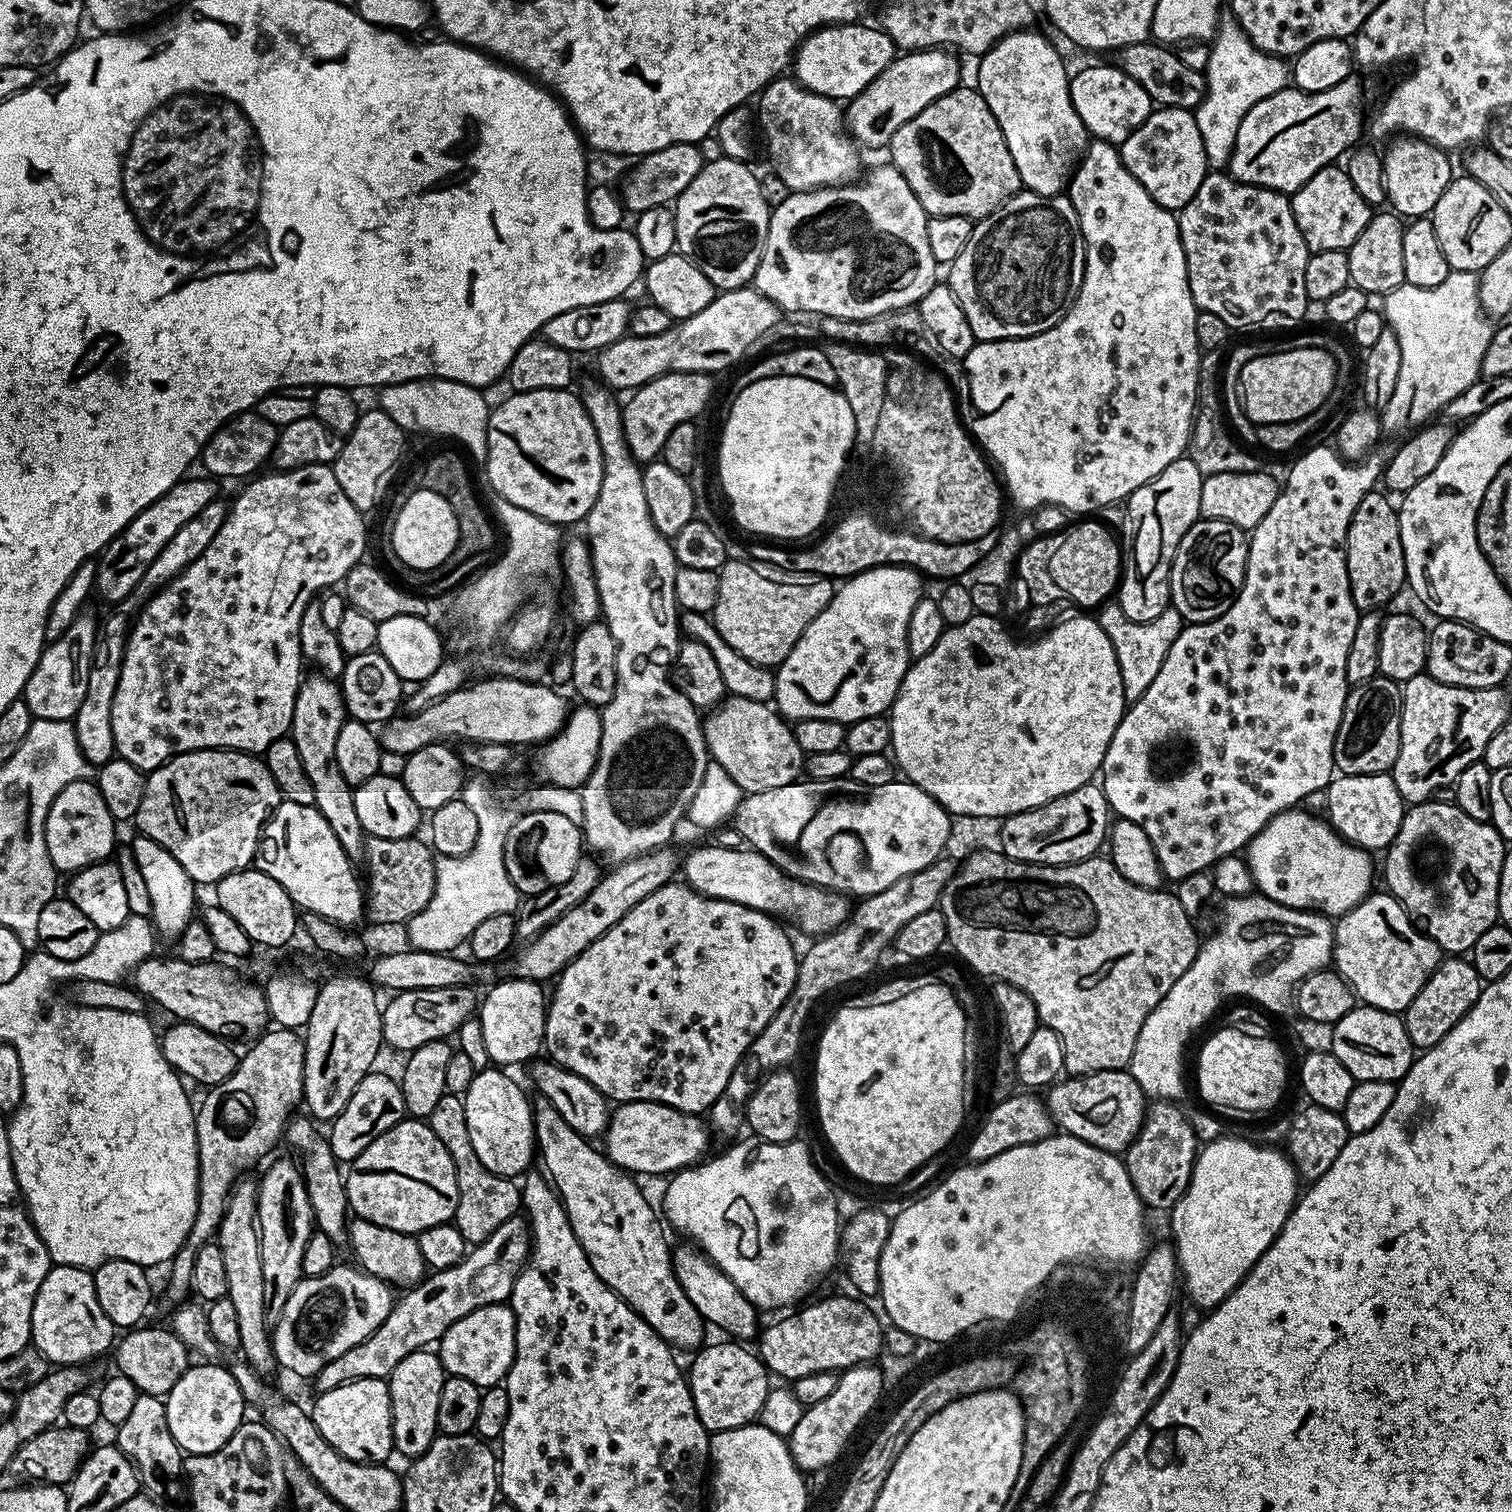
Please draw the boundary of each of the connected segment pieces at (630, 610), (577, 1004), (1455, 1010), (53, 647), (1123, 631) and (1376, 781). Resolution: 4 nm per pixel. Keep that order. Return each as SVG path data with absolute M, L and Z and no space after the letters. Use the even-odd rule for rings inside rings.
M599 382L586 385L584 392L582 391L584 409L590 418L590 422L594 422L594 434L598 434L598 446L602 450L602 486L598 486L598 498L594 498L594 506L590 506L588 515L582 521L582 528L588 531L586 533L588 552L592 555L592 569L596 579L602 619L607 624L610 634L614 634L614 642L616 643L616 693L614 698L610 698L610 702L604 705L600 713L602 718L602 742L598 750L598 762L594 766L590 778L582 786L582 836L585 845L587 847L589 845L593 849L590 849L593 853L598 852L610 860L612 864L632 860L634 857L641 856L642 853L665 847L671 841L669 839L673 836L680 820L682 822L688 815L690 802L694 802L694 794L698 791L698 786L702 782L702 774L706 774L706 766L710 762L708 747L704 741L704 725L701 713L692 705L690 698L686 698L686 694L682 694L676 689L675 683L670 679L670 673L673 671L682 639L678 623L678 609L674 598L674 574L678 567L676 555L672 549L671 539L662 535L654 526L654 518L650 518L650 509L646 506L646 493L642 487L642 468L633 459L630 450L626 446L622 404L621 401L618 402L615 398L617 399L609 389Z
M684 882L663 884L654 894L642 898L638 906L631 908L627 914L606 934L602 934L578 958L568 963L555 981L556 989L550 992L544 1017L544 1048L547 1055L566 1070L586 1078L603 1096L612 1102L627 1102L630 1100L653 1100L683 1112L707 1113L719 1096L724 1095L730 1082L730 1074L736 1072L741 1058L752 1045L753 1040L766 1030L766 1022L778 1014L782 1002L794 990L796 975L800 969L798 948L792 945L792 940L775 924L767 912L739 905L738 902L722 901L718 898L706 897Z
M1441 959L1434 974L1430 974L1426 986L1418 990L1418 998L1414 998L1414 1002L1410 1002L1410 1006L1402 1014L1413 1049L1433 1048L1435 1044L1442 1042L1442 1038L1446 1038L1446 1034L1450 1034L1450 1030L1454 1030L1454 1026L1458 1026L1462 1017L1472 1009L1474 1002L1478 1002L1481 987L1480 975L1471 959Z
M88 614L77 616L76 621L62 634L62 638L51 641L40 654L40 661L34 666L30 678L26 682L22 699L38 720L72 720L78 706L82 706L82 698L86 698L86 678L90 678L90 658L94 650L97 621L91 620Z
M1116 602L1105 603L1099 609L1098 619L1102 630L1106 630L1106 638L1110 638L1110 646L1114 646L1114 654L1118 658L1125 701L1142 698L1142 694L1146 694L1146 689L1150 687L1150 682L1154 682L1158 670L1162 670L1162 662L1166 662L1166 654L1170 646L1174 646L1174 638L1178 638L1178 634L1186 626L1185 620L1176 608L1169 606L1162 610L1162 614L1158 614L1158 618L1150 618L1150 622L1134 622L1126 618L1126 614Z
M1388 772L1374 774L1358 774L1357 776L1337 775L1328 783L1328 813L1326 819L1342 839L1360 848L1367 848L1369 853L1387 850L1394 842L1398 830L1402 826L1402 818L1406 805L1402 794L1398 794L1398 786L1394 786L1394 778Z

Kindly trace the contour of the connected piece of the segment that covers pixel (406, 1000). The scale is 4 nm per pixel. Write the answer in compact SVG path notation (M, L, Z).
M475 987L443 988L442 990L406 990L395 993L389 1004L383 1005L384 1044L397 1048L401 1054L412 1052L426 1042L448 1040L459 1033L462 1022L473 1019L478 1012L478 992Z

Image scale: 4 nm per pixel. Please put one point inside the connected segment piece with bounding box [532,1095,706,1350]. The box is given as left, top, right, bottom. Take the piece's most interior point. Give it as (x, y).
(613, 1221)

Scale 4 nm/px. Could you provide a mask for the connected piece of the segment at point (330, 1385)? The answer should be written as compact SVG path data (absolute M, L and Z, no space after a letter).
M523 1215L510 1217L490 1238L475 1245L462 1262L453 1268L441 1268L425 1275L419 1284L409 1287L404 1297L393 1303L390 1314L370 1338L350 1346L346 1354L338 1354L334 1362L326 1362L314 1377L317 1393L334 1390L334 1386L349 1384L358 1378L378 1378L383 1381L406 1354L428 1350L450 1330L458 1318L466 1318L482 1306L505 1303L511 1297L514 1282L528 1262L532 1251L530 1224Z

